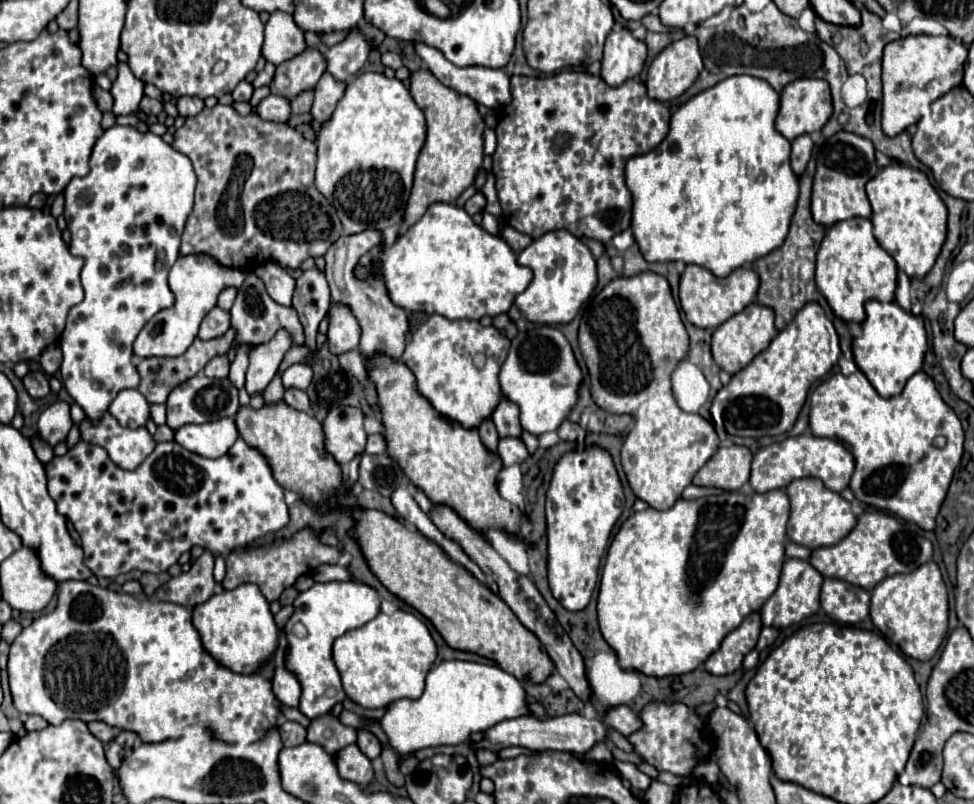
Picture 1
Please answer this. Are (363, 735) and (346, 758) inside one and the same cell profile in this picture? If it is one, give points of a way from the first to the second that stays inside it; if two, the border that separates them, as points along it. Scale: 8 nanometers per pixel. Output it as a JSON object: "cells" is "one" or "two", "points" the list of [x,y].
{"cells":"two","points":[[356,743],[358,745],[358,748],[360,748],[360,750],[371,761],[375,763]]}

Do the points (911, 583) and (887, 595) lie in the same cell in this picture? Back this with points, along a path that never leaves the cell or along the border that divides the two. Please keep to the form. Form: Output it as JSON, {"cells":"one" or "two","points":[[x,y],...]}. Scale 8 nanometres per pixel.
{"cells":"one","points":[[895,582],[885,593]]}

